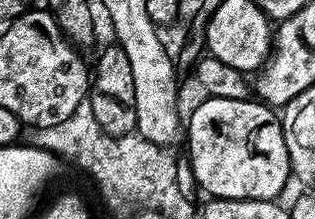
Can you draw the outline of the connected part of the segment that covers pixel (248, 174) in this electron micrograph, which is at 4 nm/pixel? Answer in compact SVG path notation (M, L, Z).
M208 96L204 100L185 125L196 183L212 198L275 201L293 177L280 114L258 99Z

